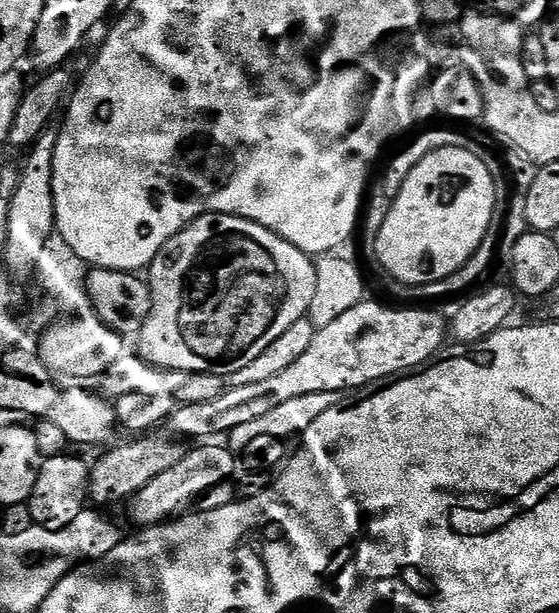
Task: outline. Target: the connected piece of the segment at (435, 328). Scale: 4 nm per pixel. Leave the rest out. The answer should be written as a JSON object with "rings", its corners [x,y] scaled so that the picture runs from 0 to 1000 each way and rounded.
{"rings":[[[662,486],[649,488],[646,496],[630,499],[630,506],[615,506],[608,519],[574,530],[564,540],[551,571],[544,571],[538,584],[530,584],[515,604],[501,604],[501,610],[487,610],[487,617],[472,617],[465,623],[451,623],[444,630],[406,631],[394,649],[377,649],[372,656],[343,656],[313,664],[301,687],[302,703],[320,715],[340,721],[361,721],[383,715],[388,705],[410,708],[422,695],[438,695],[456,682],[479,675],[479,669],[494,669],[501,656],[519,656],[522,649],[540,649],[551,643],[581,639],[612,639],[617,633],[648,636],[657,630],[678,625],[689,613],[725,610],[742,600],[757,599],[778,586],[792,573],[791,560],[801,555],[801,522],[784,509],[767,509],[762,499],[726,499],[733,502],[689,502]]]}

